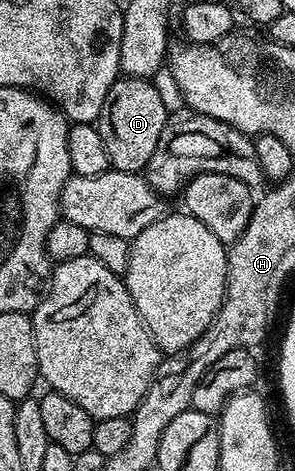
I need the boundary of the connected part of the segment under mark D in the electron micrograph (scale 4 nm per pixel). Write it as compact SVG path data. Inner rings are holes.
M123 75L116 79L107 94L107 105L97 120L101 141L105 141L105 153L116 171L142 172L161 133L165 129L169 112L161 105L161 96L157 94L154 82L150 78L138 79L133 75Z

